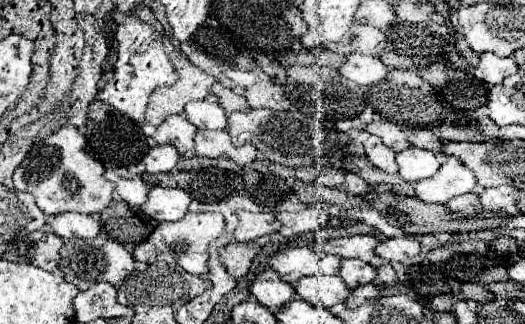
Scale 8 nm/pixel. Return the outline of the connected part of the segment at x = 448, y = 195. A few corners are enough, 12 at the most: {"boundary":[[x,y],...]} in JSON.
{"boundary":[[457,157],[415,183],[425,203],[447,203],[471,193],[477,179]]}

